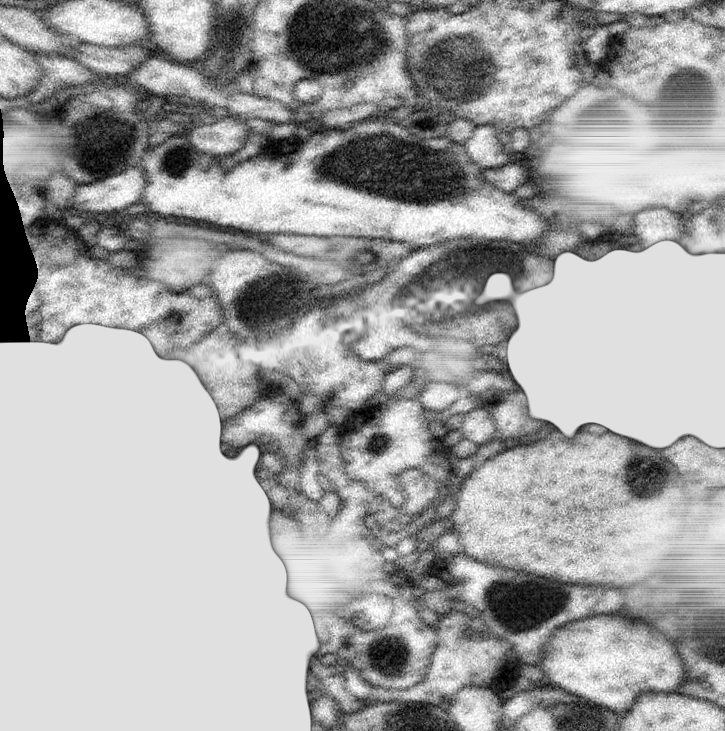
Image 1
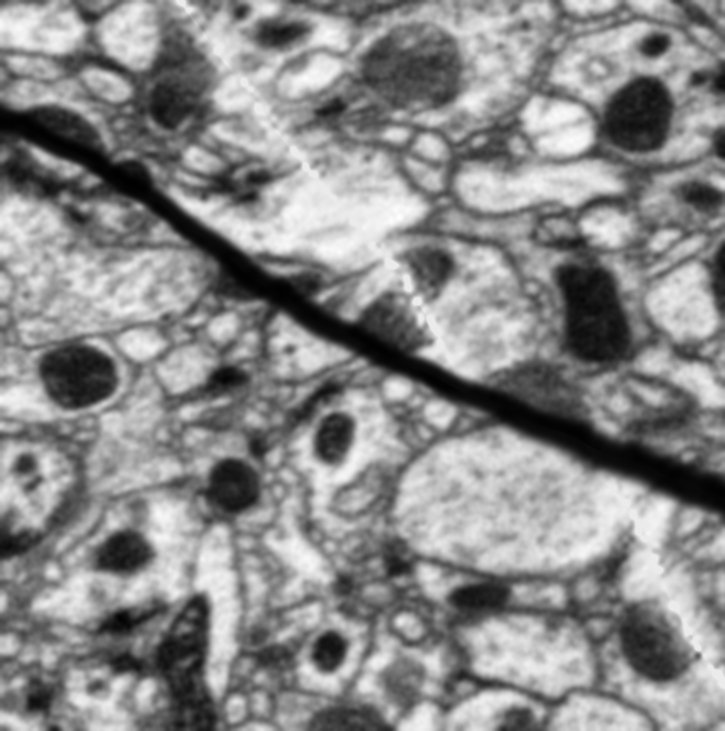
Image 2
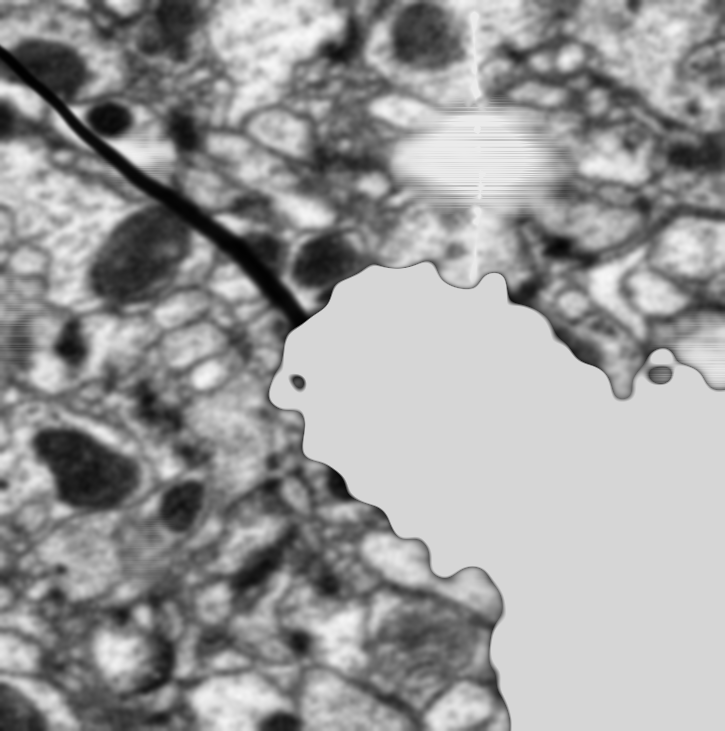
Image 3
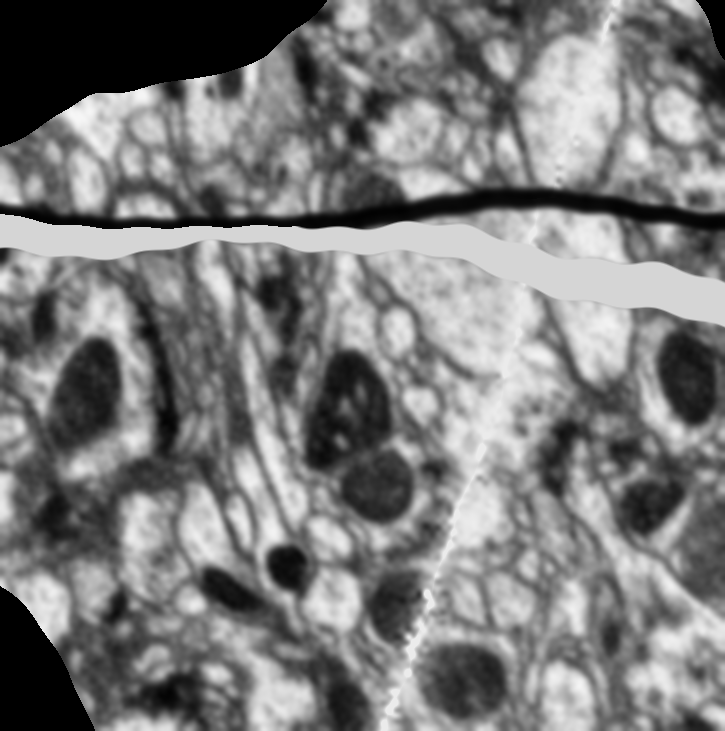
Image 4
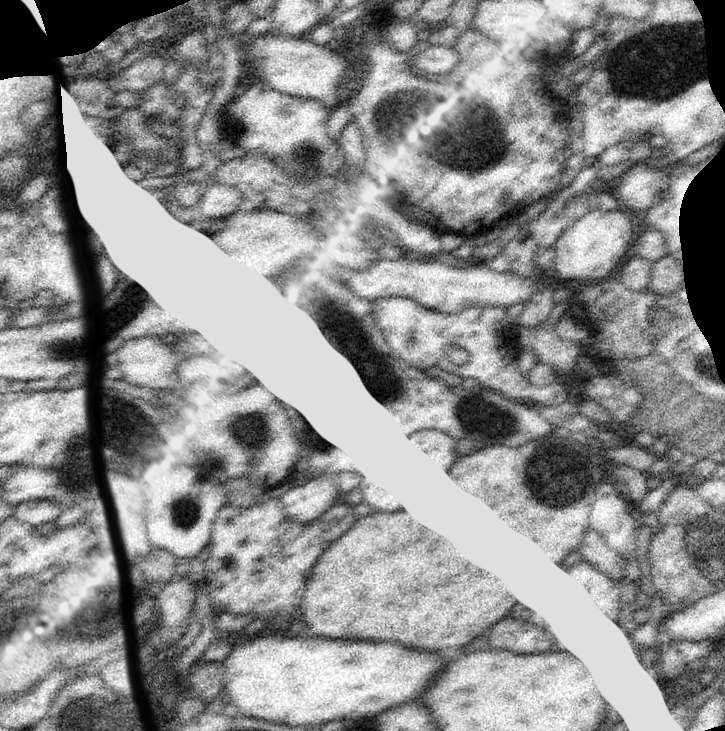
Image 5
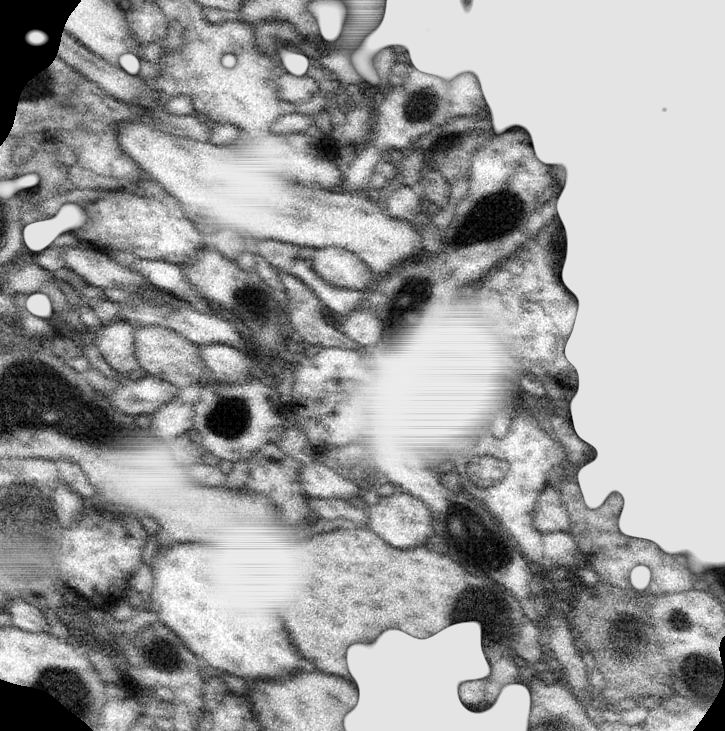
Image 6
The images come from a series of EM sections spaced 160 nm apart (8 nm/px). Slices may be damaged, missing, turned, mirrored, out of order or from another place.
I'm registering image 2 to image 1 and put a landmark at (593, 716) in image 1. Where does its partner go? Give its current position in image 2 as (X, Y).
(526, 722)

